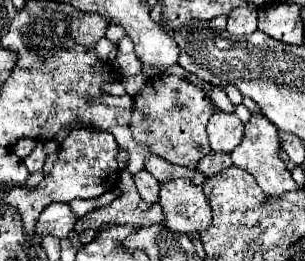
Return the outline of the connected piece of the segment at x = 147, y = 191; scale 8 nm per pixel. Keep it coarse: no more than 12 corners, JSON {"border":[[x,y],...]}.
{"border":[[144,169],[134,175],[140,199],[158,201],[158,181]]}

